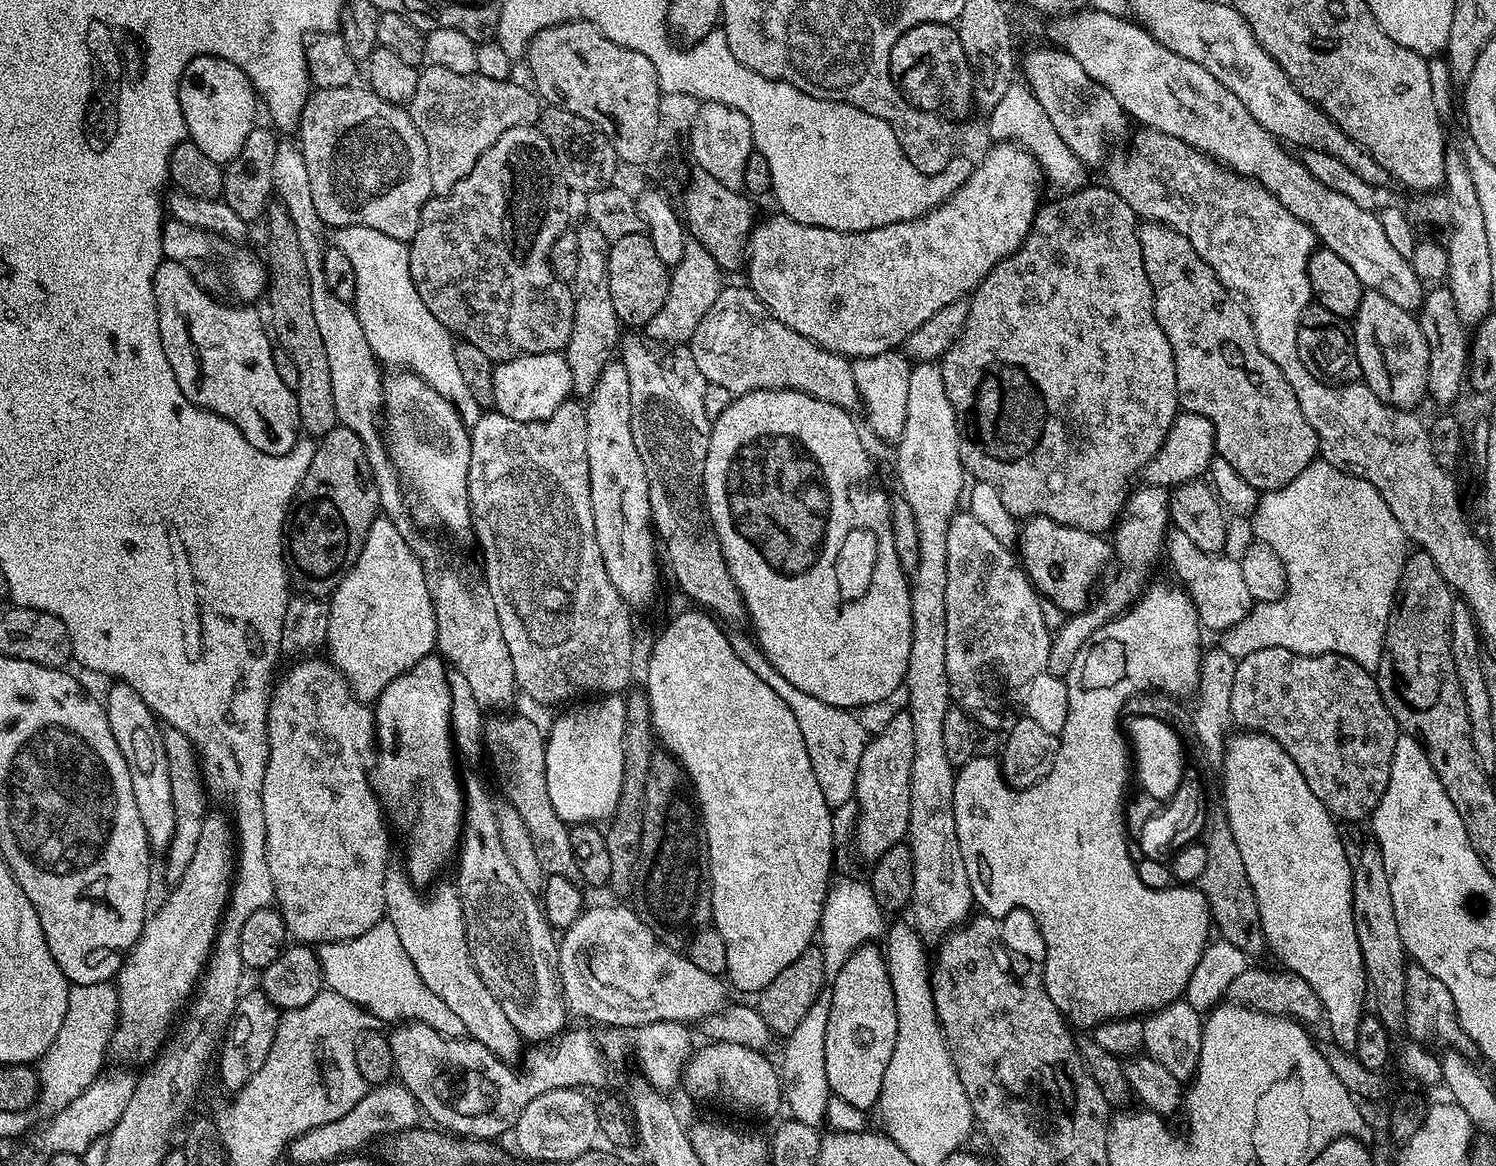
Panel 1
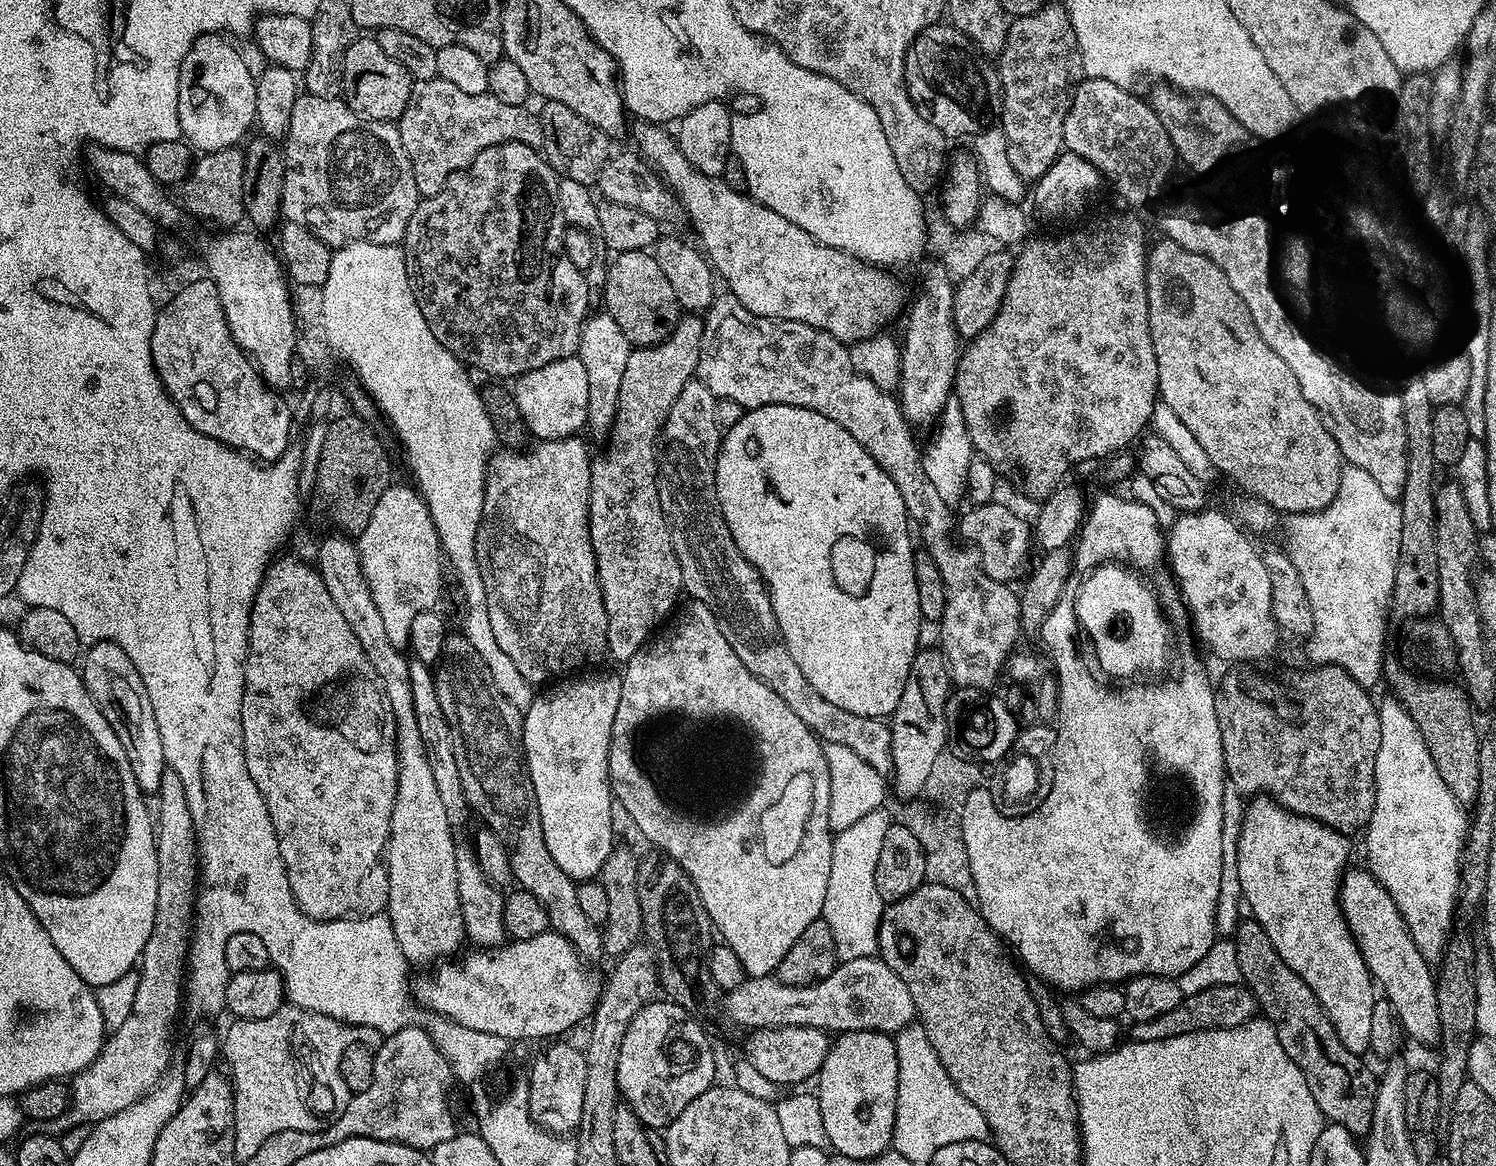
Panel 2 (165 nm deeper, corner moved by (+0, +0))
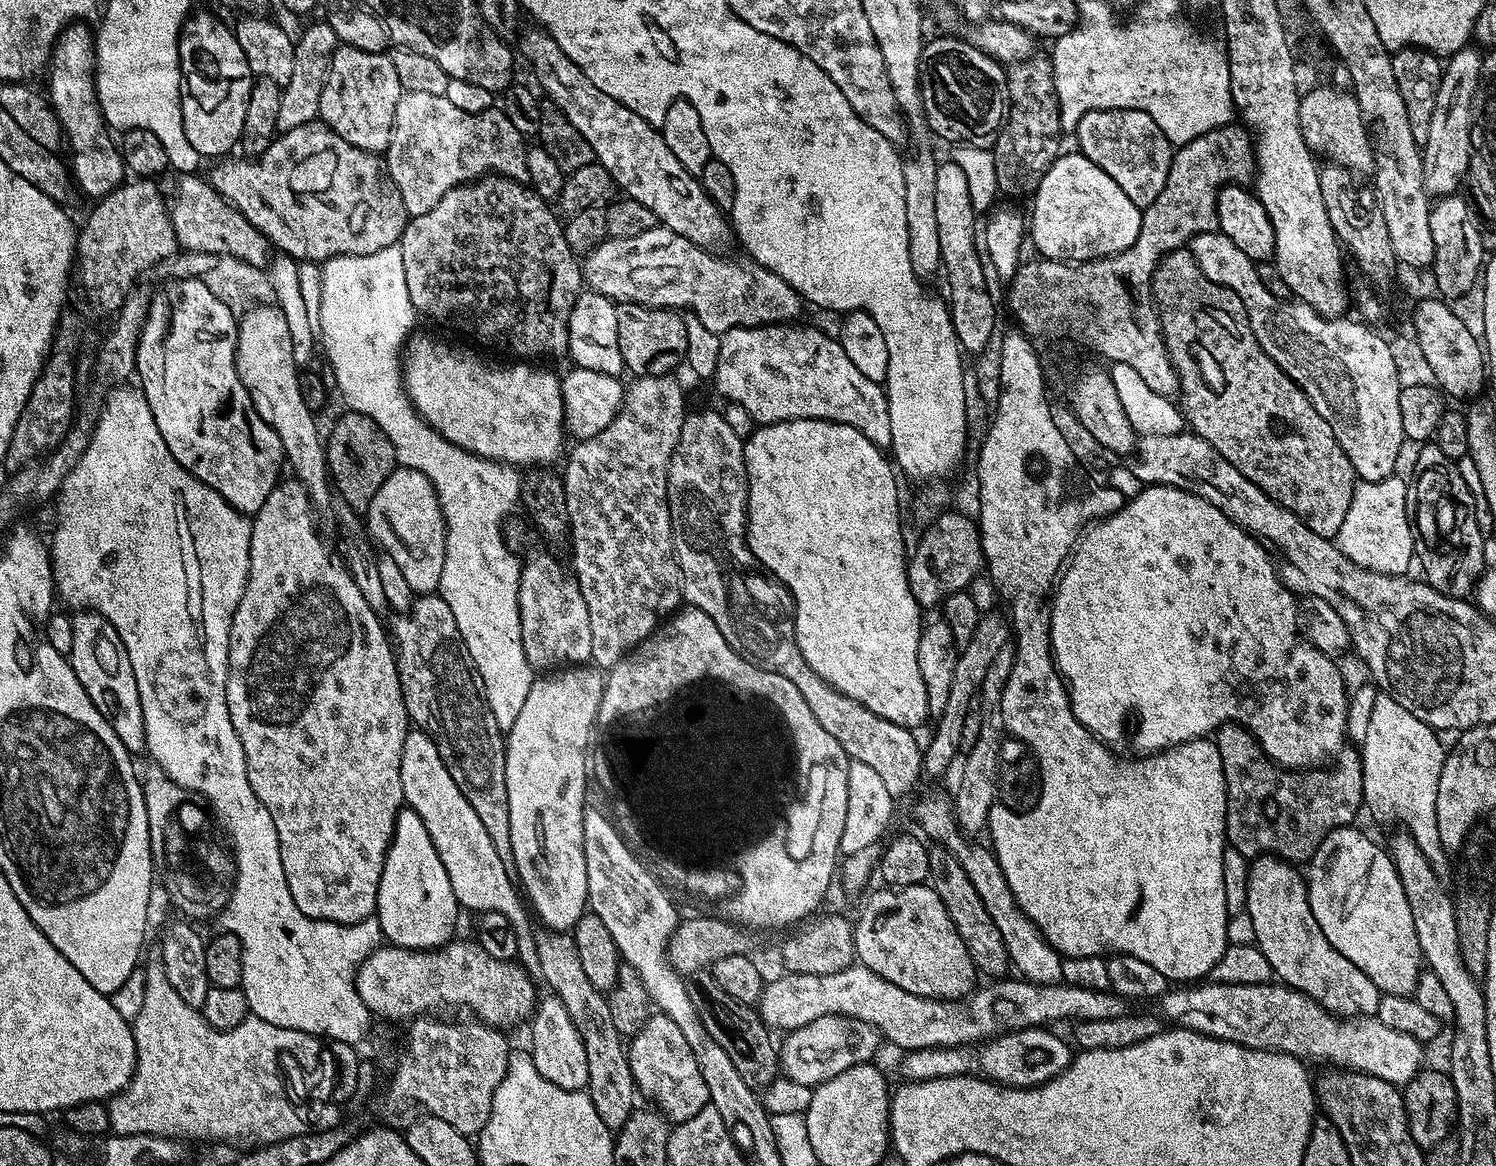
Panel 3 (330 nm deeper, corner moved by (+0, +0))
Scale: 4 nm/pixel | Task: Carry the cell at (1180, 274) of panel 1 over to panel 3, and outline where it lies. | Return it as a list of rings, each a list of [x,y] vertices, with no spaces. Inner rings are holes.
[[[1187,247],[1175,248],[1160,260],[1152,279],[1152,299],[1160,315],[1160,329],[1170,362],[1180,379],[1178,404],[1187,427],[1202,437],[1234,470],[1258,486],[1274,502],[1286,506],[1310,526],[1314,534],[1335,541],[1358,483],[1350,458],[1332,437],[1330,426],[1306,398],[1306,394],[1262,350],[1254,338],[1242,298],[1218,282],[1210,282]]]

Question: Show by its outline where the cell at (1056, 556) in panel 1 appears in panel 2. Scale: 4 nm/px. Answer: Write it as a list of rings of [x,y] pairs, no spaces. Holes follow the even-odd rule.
[[[989,502],[969,507],[969,512],[964,517],[959,517],[959,539],[965,545],[971,546],[980,558],[980,565],[990,578],[1012,582],[1020,572],[1020,567],[1028,560],[1028,555],[1034,549],[1034,532],[1016,512],[1011,512],[1004,504]],[[964,539],[964,540],[963,540]]]

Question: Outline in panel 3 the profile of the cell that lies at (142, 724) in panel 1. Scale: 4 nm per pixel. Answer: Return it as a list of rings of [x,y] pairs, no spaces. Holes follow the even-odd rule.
[[[80,610],[72,616],[74,646],[70,663],[82,690],[90,694],[90,702],[98,706],[102,718],[110,722],[118,742],[133,754],[143,753],[146,748],[146,722],[142,718],[142,698],[138,698],[138,682],[134,682],[134,666],[130,666],[130,654],[118,638],[118,630],[110,626],[102,614],[91,610]]]

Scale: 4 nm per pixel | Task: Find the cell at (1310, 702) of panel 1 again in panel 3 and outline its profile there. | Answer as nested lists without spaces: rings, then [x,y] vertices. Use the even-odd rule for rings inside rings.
[[[1224,724],[1216,729],[1214,743],[1222,758],[1222,774],[1226,778],[1226,840],[1234,850],[1247,858],[1267,856],[1269,854],[1289,862],[1307,862],[1316,853],[1316,847],[1339,828],[1347,828],[1359,814],[1364,804],[1362,786],[1362,762],[1355,747],[1344,746],[1331,761],[1329,772],[1324,770],[1282,770],[1279,764],[1273,764],[1259,744],[1251,738],[1243,738],[1238,724]]]

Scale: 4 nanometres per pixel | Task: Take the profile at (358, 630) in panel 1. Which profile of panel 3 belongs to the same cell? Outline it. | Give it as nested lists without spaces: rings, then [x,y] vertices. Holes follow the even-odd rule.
[[[396,467],[390,478],[382,482],[378,494],[374,494],[374,502],[370,502],[366,513],[366,527],[379,551],[402,566],[413,593],[432,594],[439,589],[442,562],[446,562],[446,526],[438,494],[426,474]]]

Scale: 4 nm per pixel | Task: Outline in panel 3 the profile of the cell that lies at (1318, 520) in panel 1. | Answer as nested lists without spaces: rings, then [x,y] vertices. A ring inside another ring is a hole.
[[[1393,474],[1378,482],[1360,480],[1335,543],[1342,554],[1358,566],[1387,576],[1405,575],[1409,571],[1407,568],[1414,564],[1414,540],[1410,535],[1405,477]]]

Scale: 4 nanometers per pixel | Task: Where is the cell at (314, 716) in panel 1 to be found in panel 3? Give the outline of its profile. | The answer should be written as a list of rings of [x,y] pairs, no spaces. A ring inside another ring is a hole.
[[[295,478],[281,479],[274,486],[274,490],[270,490],[270,494],[266,497],[266,502],[262,502],[260,509],[251,517],[252,521],[252,537],[250,538],[250,570],[248,571],[248,581],[246,582],[246,590],[242,590],[242,602],[238,602],[238,610],[234,610],[234,618],[230,626],[230,646],[228,647],[228,677],[226,678],[226,706],[230,710],[230,722],[234,722],[234,730],[238,734],[238,738],[242,742],[242,750],[246,754],[246,774],[250,778],[250,790],[254,794],[258,794],[260,799],[260,807],[266,809],[268,816],[274,818],[274,830],[276,831],[276,847],[280,849],[282,854],[282,870],[284,871],[284,881],[286,886],[290,886],[290,898],[292,904],[298,906],[298,910],[302,914],[306,914],[315,920],[325,920],[326,922],[334,922],[341,926],[356,926],[367,916],[371,917],[376,910],[378,902],[378,882],[382,882],[382,866],[386,862],[386,854],[388,848],[392,845],[392,835],[394,834],[394,822],[400,809],[405,807],[405,800],[402,792],[401,771],[399,767],[402,761],[402,746],[406,740],[406,736],[410,729],[410,721],[408,711],[406,710],[406,702],[402,694],[402,686],[398,678],[398,666],[396,665],[396,653],[394,645],[390,639],[389,633],[380,625],[381,617],[370,606],[370,602],[366,602],[366,598],[362,598],[362,590],[358,590],[358,586],[354,586],[354,578],[348,573],[348,569],[343,563],[338,562],[332,557],[330,549],[324,545],[322,537],[316,533],[316,520],[312,517],[314,513],[314,505],[308,498],[308,491],[303,488],[300,481]]]

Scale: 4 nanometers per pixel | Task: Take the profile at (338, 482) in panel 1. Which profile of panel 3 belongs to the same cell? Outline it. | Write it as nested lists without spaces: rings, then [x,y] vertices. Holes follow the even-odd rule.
[[[349,410],[344,414],[345,416],[337,418],[332,433],[327,433],[326,436],[328,471],[331,483],[343,503],[364,514],[367,513],[370,502],[374,502],[374,494],[378,494],[382,482],[390,478],[390,474],[398,465],[390,438],[386,438],[386,434],[370,417]]]

